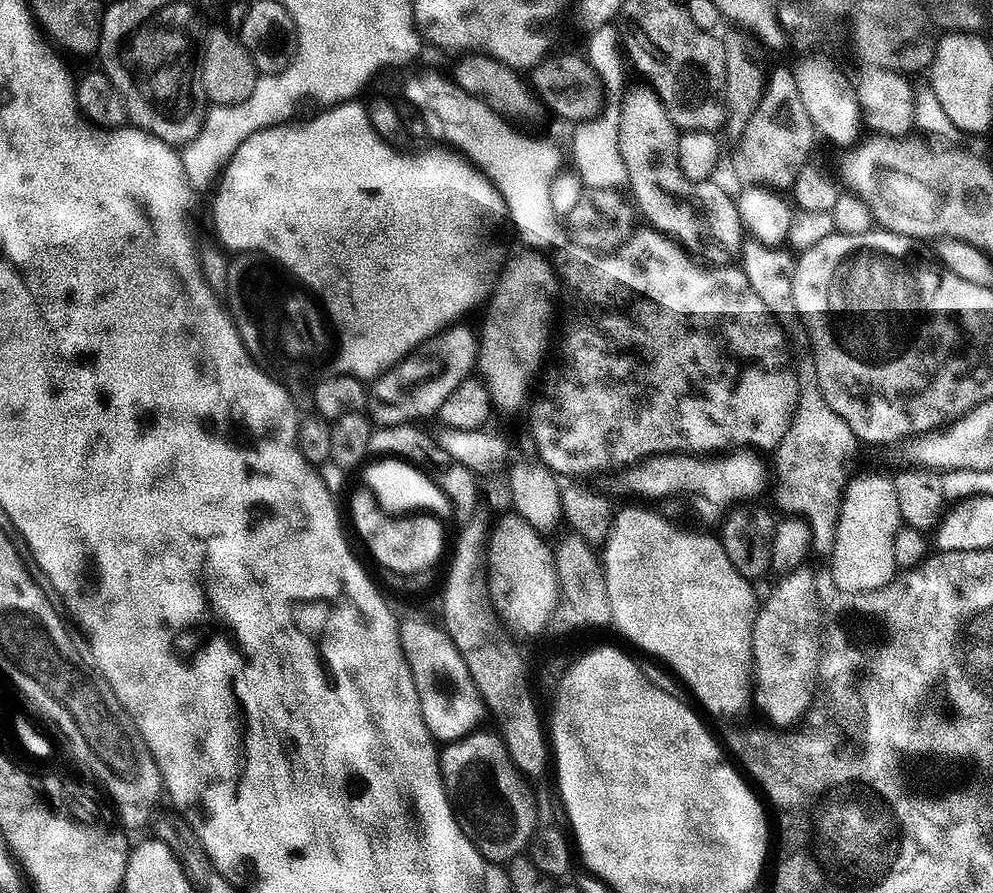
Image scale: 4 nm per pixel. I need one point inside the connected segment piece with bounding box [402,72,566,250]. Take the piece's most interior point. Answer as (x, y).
(522, 168)

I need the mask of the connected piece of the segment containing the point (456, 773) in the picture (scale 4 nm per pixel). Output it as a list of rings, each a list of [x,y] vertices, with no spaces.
[[[484,731],[469,732],[461,740],[445,743],[440,752],[440,773],[444,779],[448,800],[452,803],[452,812],[456,815],[458,826],[464,831],[466,838],[470,838],[470,842],[483,854],[485,860],[507,862],[521,855],[529,847],[537,831],[536,804],[528,793],[529,785],[525,777],[516,769],[515,762],[506,750],[504,739],[495,731]]]

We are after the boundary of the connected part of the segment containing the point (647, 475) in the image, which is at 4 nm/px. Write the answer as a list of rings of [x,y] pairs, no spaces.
[[[738,450],[735,451],[733,454],[722,454],[722,456],[718,460],[712,460],[716,458],[699,458],[697,455],[694,454],[665,454],[663,456],[658,456],[655,458],[649,458],[633,467],[631,471],[627,473],[628,476],[628,484],[630,487],[633,488],[634,491],[638,492],[642,496],[701,496],[700,500],[700,508],[702,511],[705,512],[706,515],[712,516],[715,512],[723,513],[725,510],[731,509],[733,505],[737,502],[744,502],[747,501],[749,498],[748,496],[756,496],[759,494],[760,491],[764,488],[764,483],[767,480],[770,480],[770,472],[764,469],[764,464],[762,461],[758,460],[755,456],[757,456],[753,451],[750,450]]]

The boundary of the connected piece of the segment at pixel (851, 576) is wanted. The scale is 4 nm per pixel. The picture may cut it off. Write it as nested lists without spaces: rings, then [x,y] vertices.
[[[860,472],[849,479],[844,487],[844,496],[840,499],[840,517],[836,523],[836,537],[832,543],[832,580],[841,588],[841,593],[878,590],[898,575],[894,562],[894,534],[902,527],[898,510],[898,493],[894,491],[894,482],[889,473]]]

